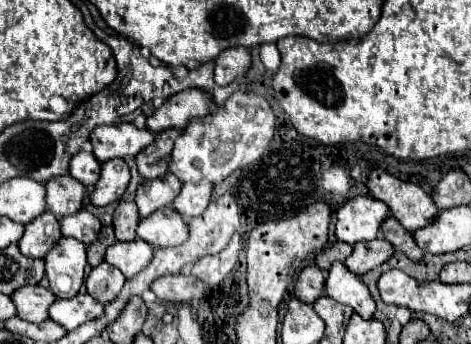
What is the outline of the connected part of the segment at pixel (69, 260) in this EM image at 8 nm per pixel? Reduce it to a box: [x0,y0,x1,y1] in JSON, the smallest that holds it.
[46,237,86,299]

